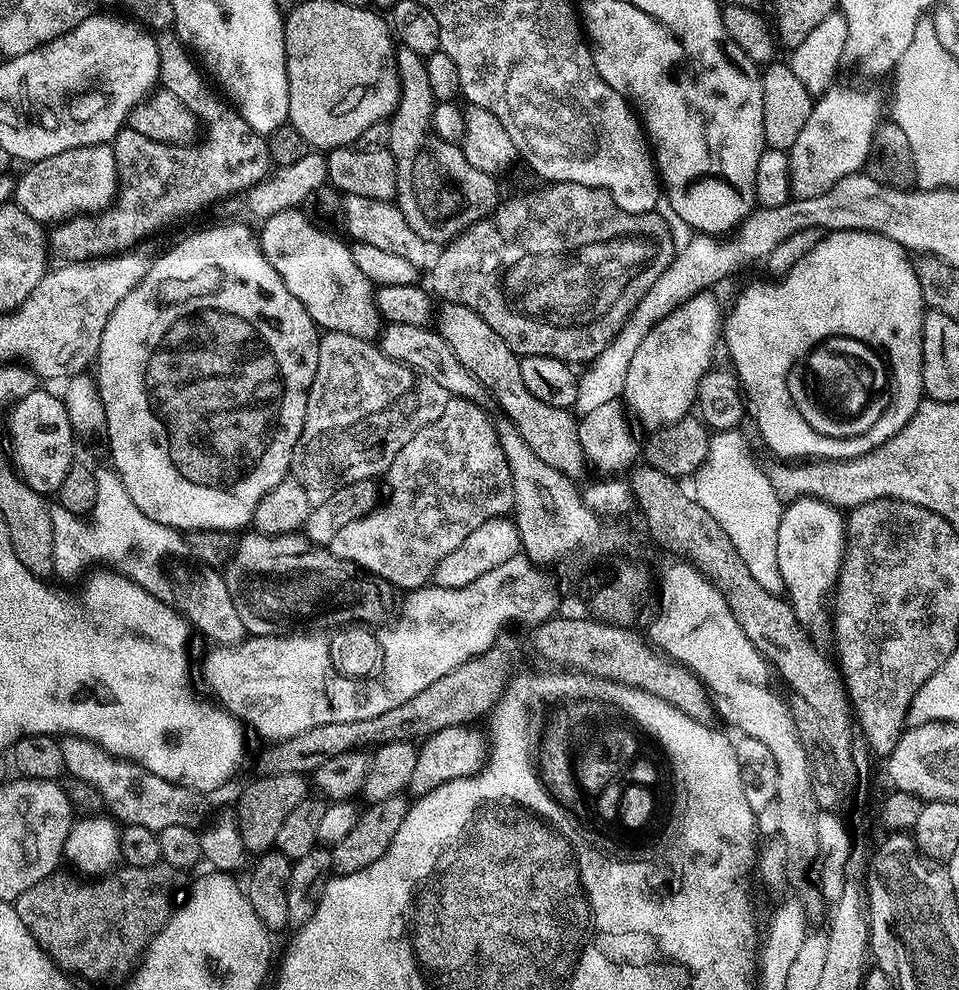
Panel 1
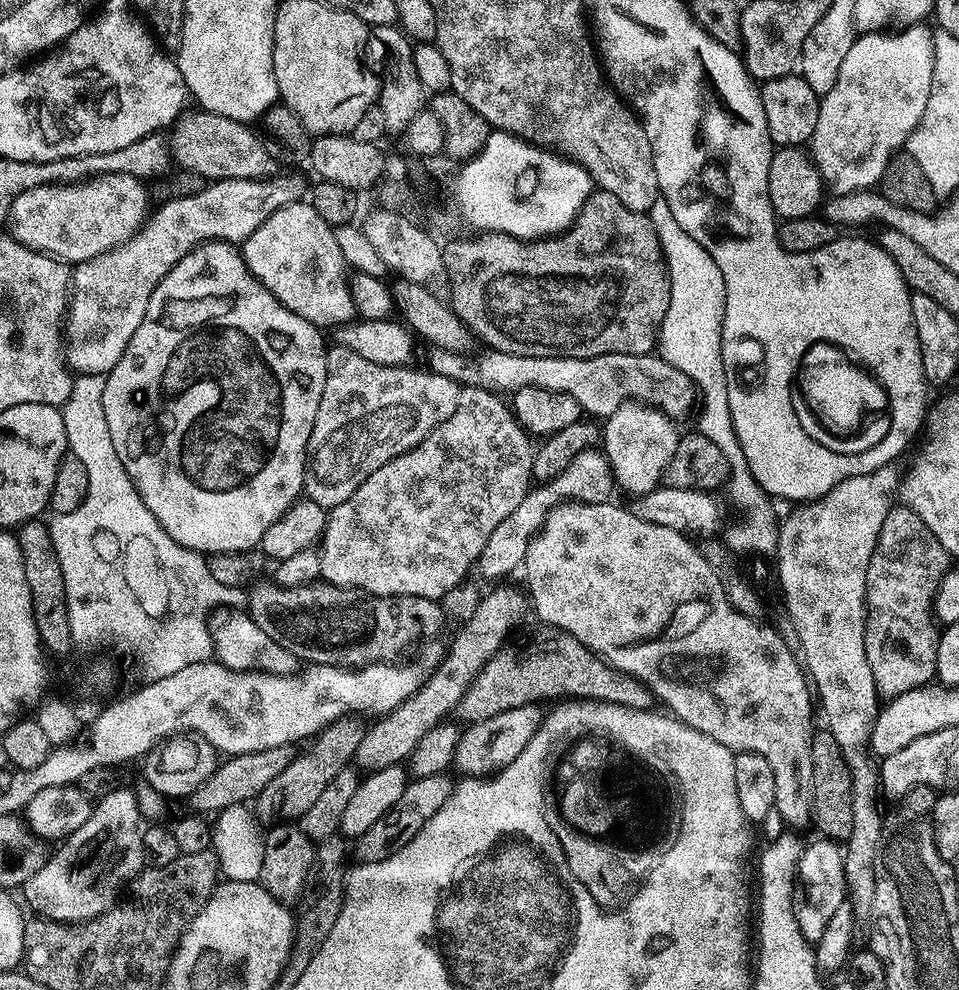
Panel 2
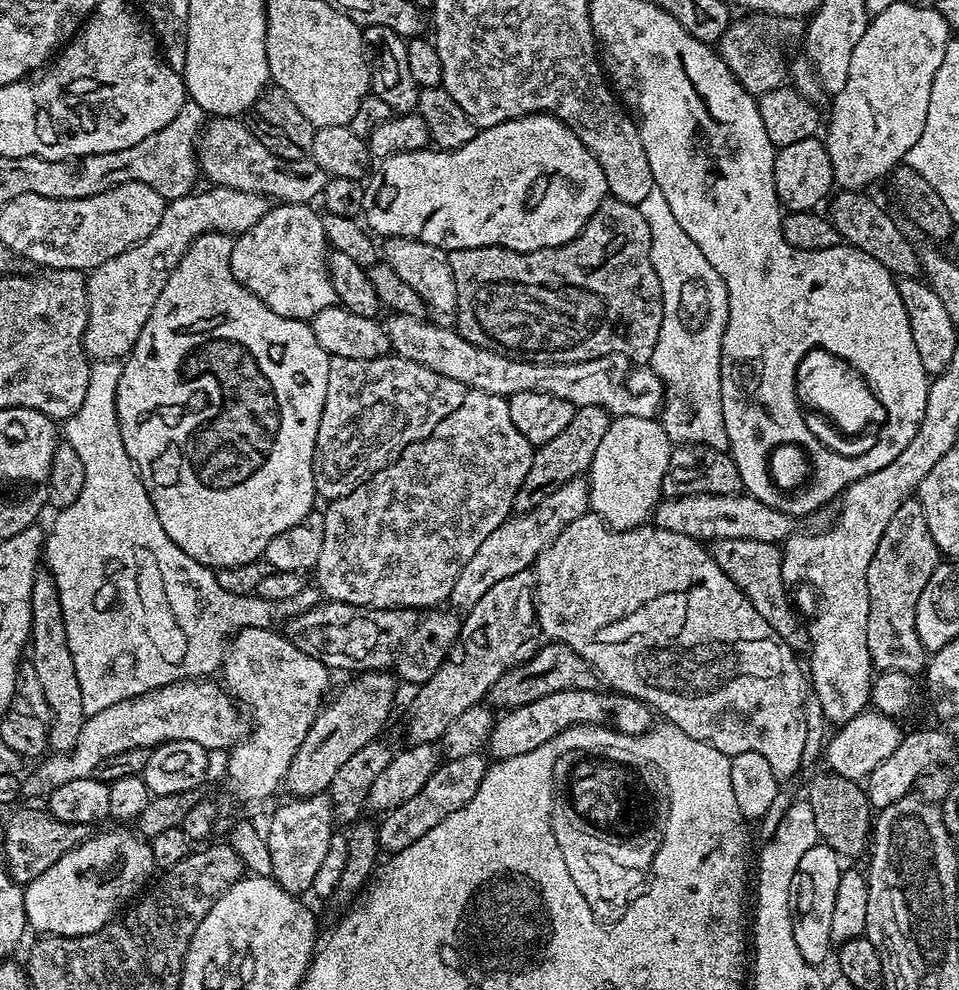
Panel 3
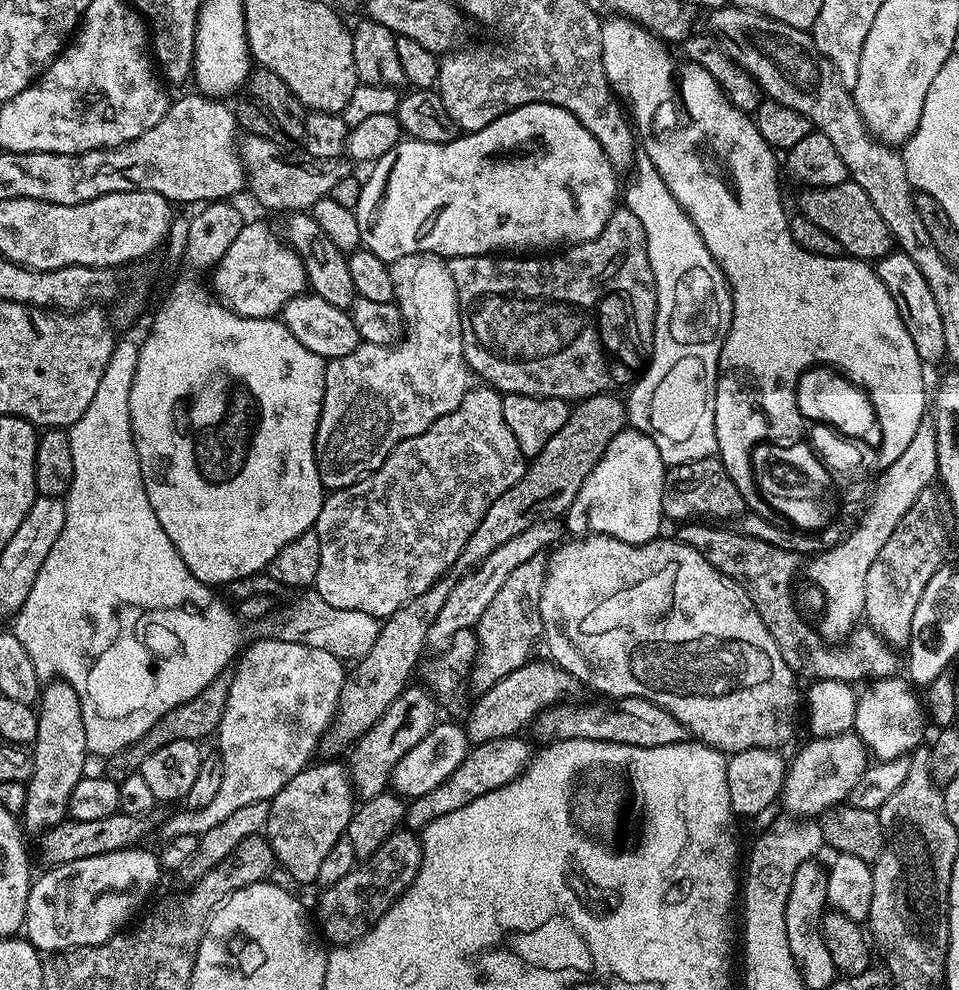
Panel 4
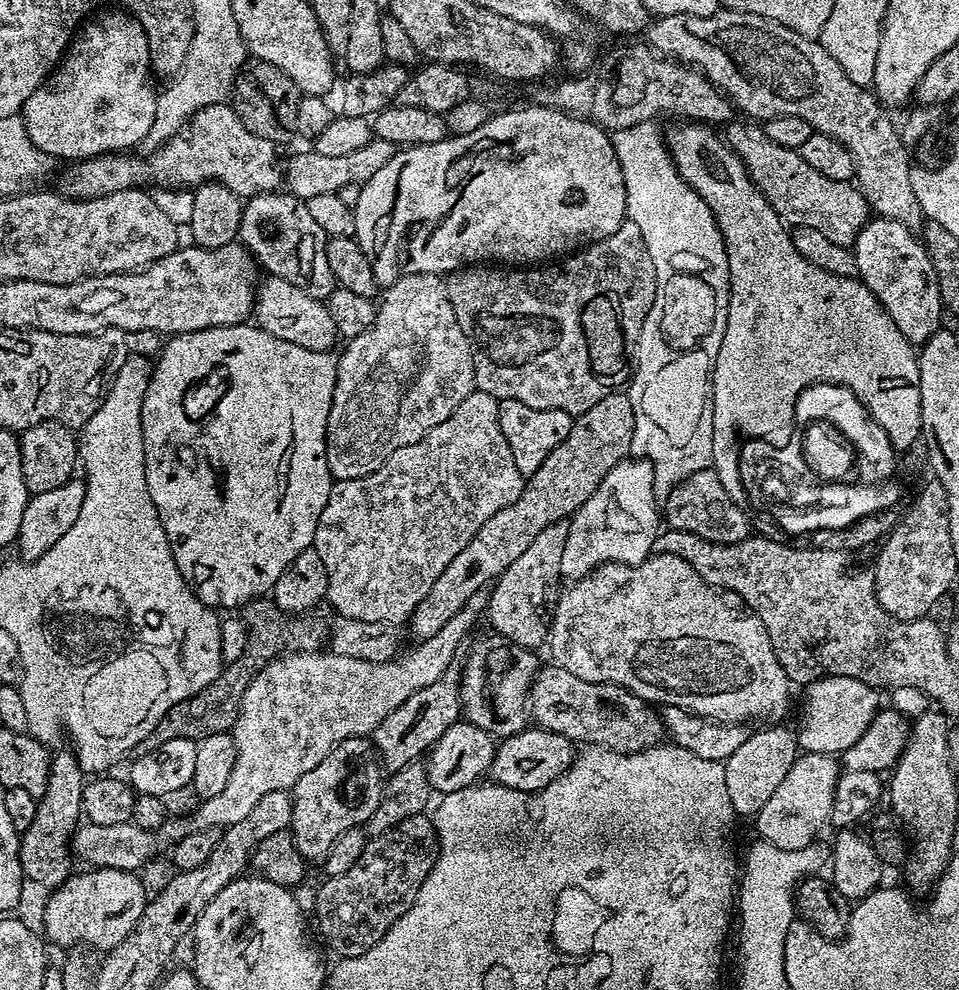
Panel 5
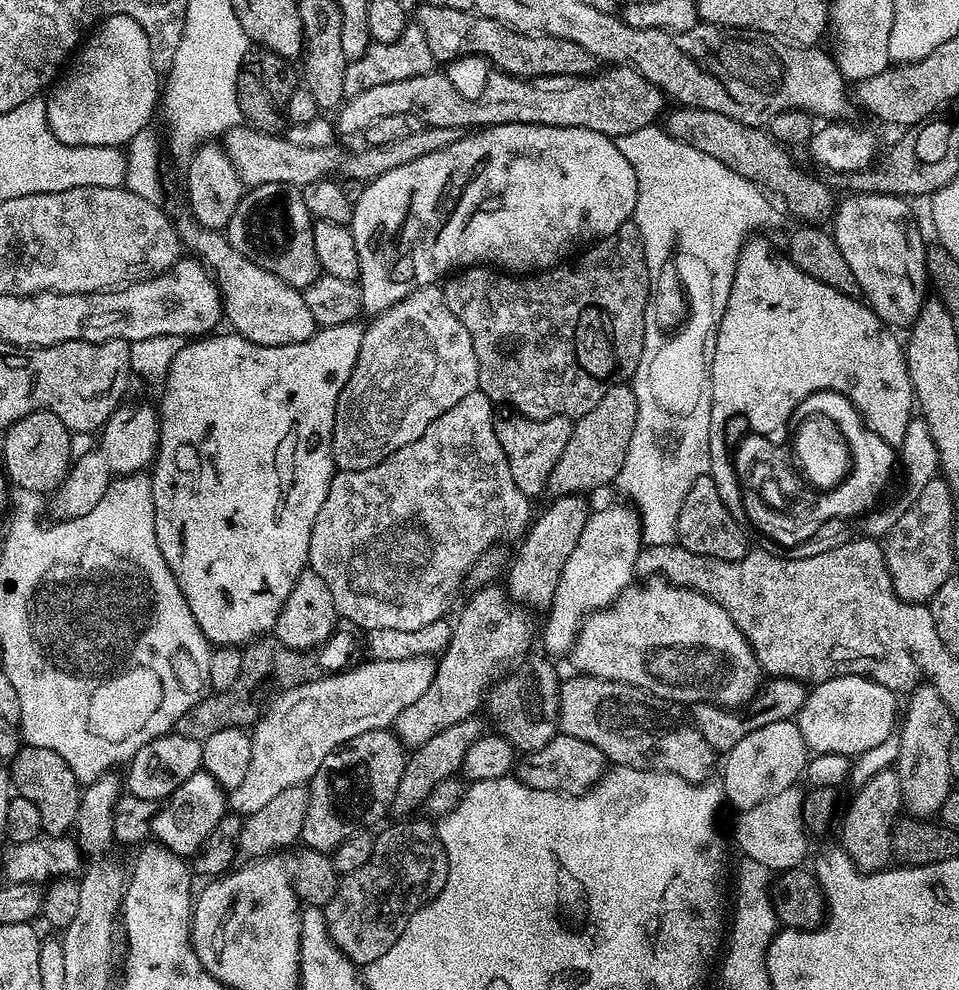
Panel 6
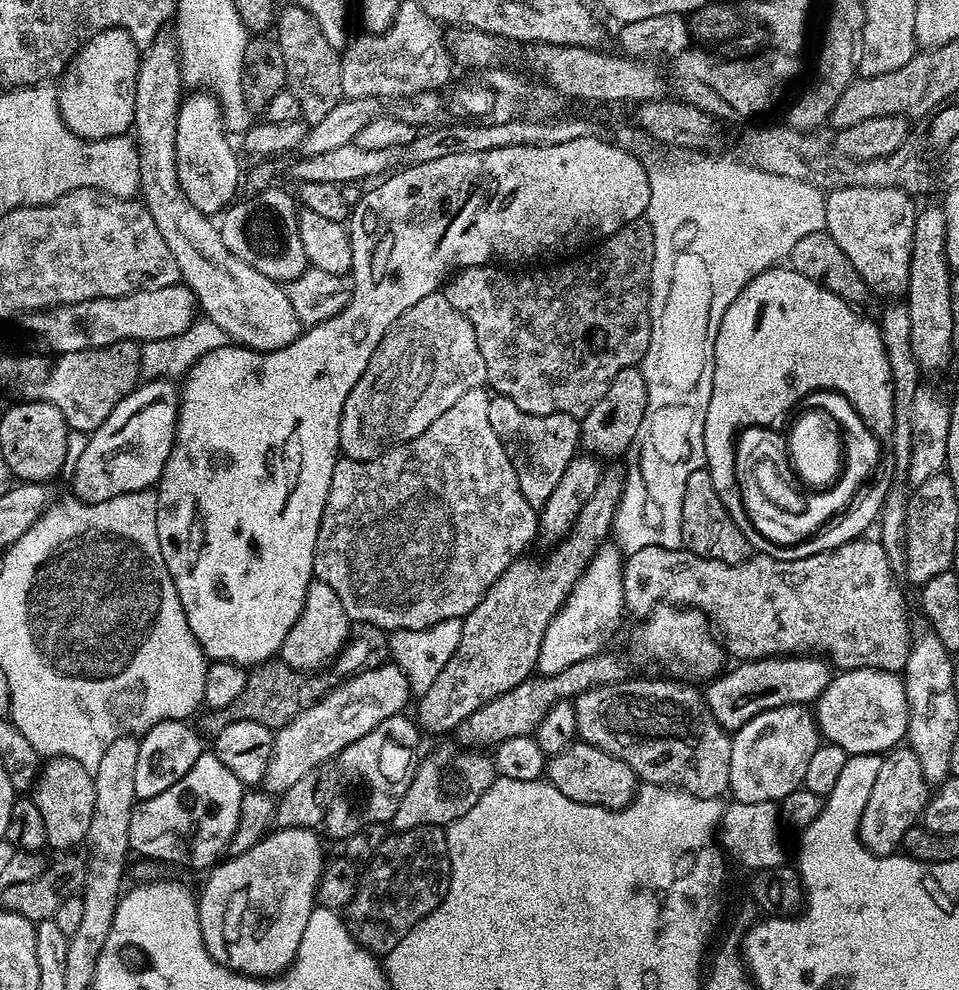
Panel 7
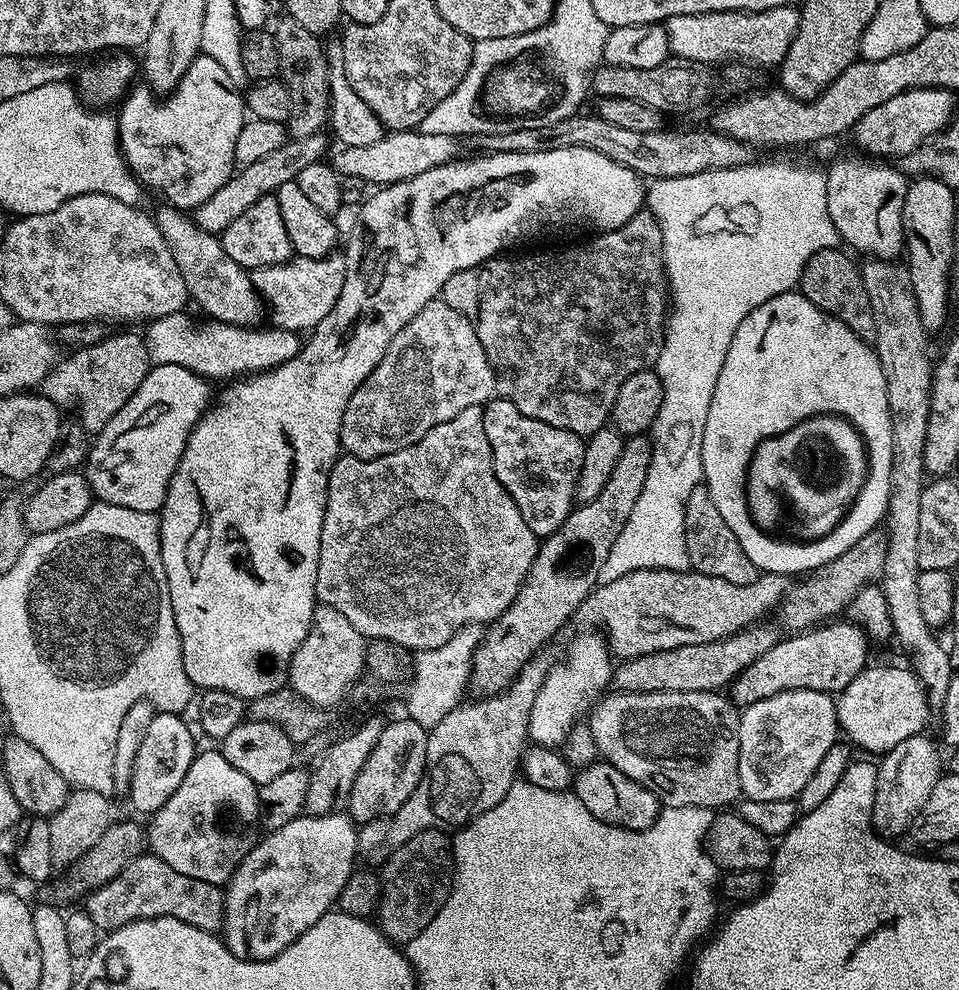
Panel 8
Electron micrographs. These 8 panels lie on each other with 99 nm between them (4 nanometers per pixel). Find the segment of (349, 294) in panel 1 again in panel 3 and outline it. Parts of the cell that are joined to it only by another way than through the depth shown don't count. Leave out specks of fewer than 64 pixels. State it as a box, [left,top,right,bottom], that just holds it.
[230,203,337,322]

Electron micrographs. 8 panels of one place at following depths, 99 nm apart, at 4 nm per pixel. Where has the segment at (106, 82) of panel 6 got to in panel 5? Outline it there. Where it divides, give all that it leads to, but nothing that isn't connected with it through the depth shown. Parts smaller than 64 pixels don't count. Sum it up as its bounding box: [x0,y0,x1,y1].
[22,11,158,162]

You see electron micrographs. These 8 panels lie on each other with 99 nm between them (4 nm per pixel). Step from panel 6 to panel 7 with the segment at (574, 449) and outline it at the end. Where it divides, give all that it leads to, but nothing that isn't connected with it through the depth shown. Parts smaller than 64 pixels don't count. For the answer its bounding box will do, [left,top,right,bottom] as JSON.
[580,367,647,462]

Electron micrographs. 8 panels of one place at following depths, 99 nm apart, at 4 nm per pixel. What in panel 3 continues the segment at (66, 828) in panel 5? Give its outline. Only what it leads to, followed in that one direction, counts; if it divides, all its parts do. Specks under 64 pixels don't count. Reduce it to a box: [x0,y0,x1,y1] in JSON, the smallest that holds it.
[30,571,86,753]

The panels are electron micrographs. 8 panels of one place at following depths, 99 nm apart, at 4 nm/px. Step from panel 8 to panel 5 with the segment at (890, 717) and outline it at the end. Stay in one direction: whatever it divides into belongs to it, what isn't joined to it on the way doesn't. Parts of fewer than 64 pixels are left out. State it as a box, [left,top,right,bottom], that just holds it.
[798,676,882,753]

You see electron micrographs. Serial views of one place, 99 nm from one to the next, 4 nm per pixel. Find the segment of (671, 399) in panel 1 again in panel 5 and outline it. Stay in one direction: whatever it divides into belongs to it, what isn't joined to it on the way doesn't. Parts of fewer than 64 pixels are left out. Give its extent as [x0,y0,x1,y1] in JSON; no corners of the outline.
[561,458,662,581]

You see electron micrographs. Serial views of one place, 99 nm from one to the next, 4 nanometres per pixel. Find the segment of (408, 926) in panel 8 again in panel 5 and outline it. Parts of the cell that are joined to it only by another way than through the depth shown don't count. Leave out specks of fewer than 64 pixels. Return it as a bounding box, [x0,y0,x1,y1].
[313,813,439,957]

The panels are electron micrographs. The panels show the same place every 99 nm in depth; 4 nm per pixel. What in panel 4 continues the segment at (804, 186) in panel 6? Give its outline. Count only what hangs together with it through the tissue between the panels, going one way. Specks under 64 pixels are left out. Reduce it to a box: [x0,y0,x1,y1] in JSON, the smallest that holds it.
[799,179,894,262]

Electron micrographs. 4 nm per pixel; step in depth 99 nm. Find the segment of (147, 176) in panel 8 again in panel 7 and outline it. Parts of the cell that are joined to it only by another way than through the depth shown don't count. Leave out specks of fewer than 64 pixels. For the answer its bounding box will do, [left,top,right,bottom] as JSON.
[176,90,242,218]

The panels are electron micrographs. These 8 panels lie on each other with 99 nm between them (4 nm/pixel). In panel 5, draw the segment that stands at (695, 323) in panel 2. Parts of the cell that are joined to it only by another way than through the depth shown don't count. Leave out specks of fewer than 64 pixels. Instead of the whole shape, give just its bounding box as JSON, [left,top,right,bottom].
[611,123,728,494]

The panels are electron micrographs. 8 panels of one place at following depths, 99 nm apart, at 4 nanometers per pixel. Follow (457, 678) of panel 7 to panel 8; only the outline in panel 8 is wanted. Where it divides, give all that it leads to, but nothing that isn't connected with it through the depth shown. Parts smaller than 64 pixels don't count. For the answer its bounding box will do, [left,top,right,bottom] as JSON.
[470,435,652,697]

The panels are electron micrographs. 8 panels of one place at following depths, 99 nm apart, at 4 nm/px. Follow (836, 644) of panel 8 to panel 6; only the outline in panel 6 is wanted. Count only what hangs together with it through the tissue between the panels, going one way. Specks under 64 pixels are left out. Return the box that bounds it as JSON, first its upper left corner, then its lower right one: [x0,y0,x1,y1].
[690,676,809,754]

